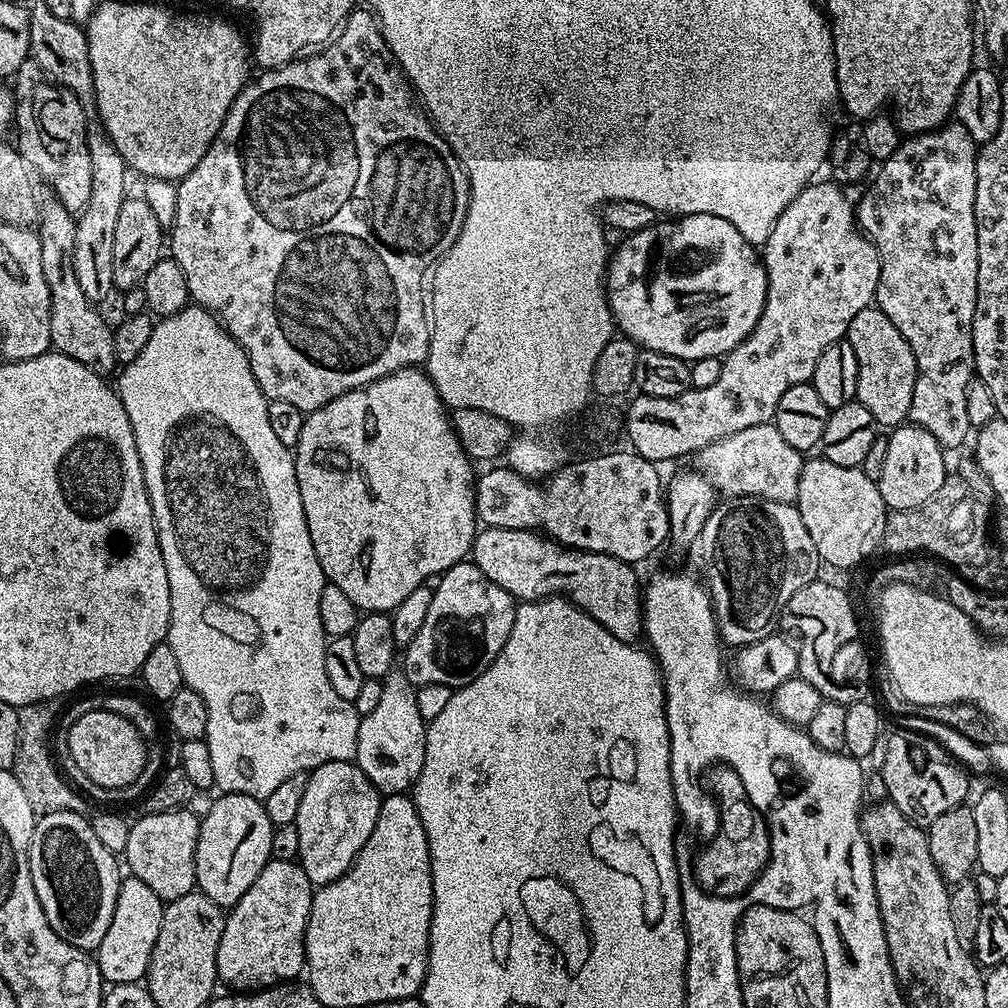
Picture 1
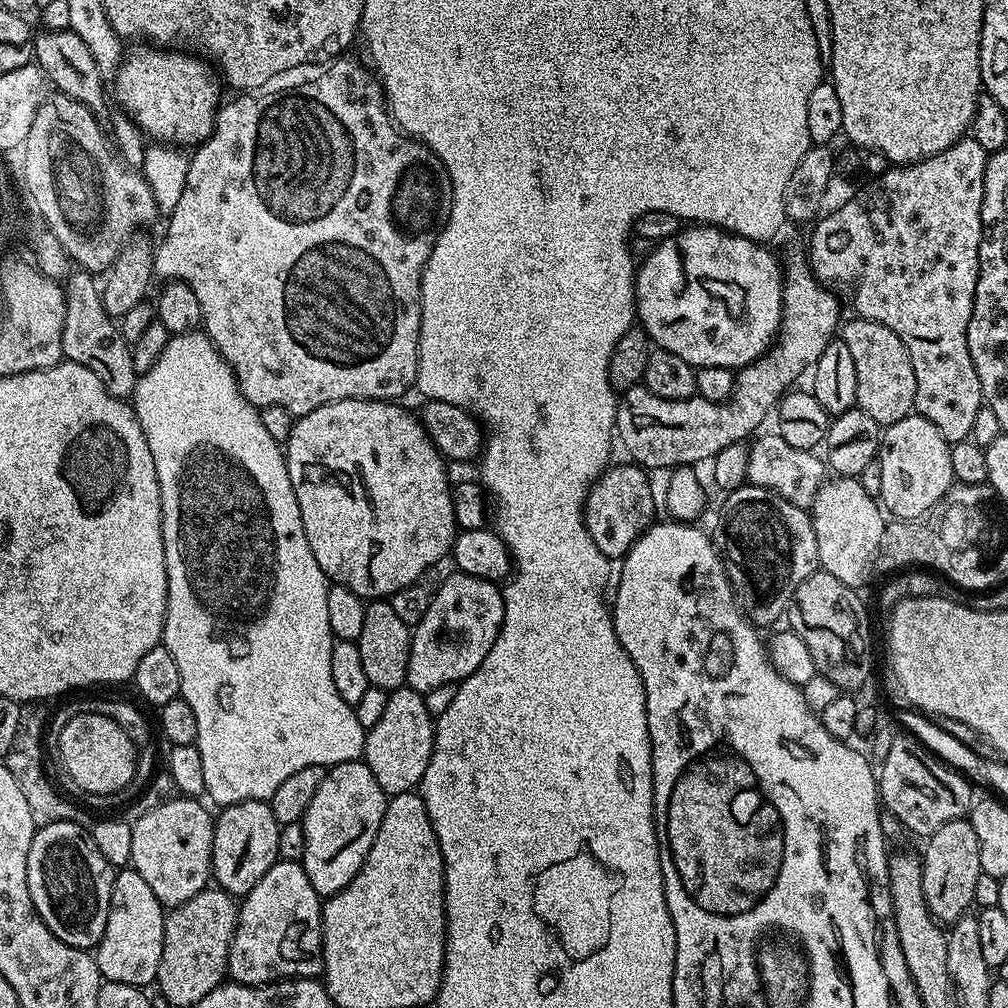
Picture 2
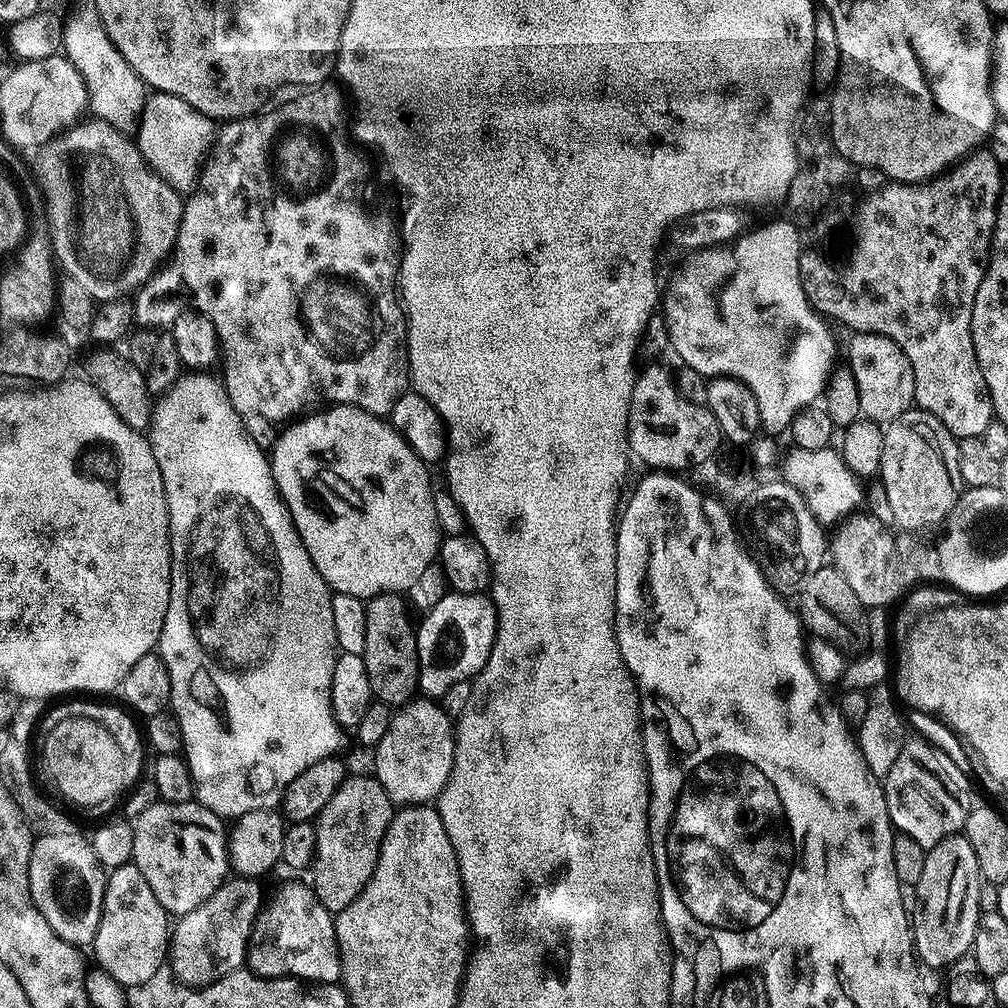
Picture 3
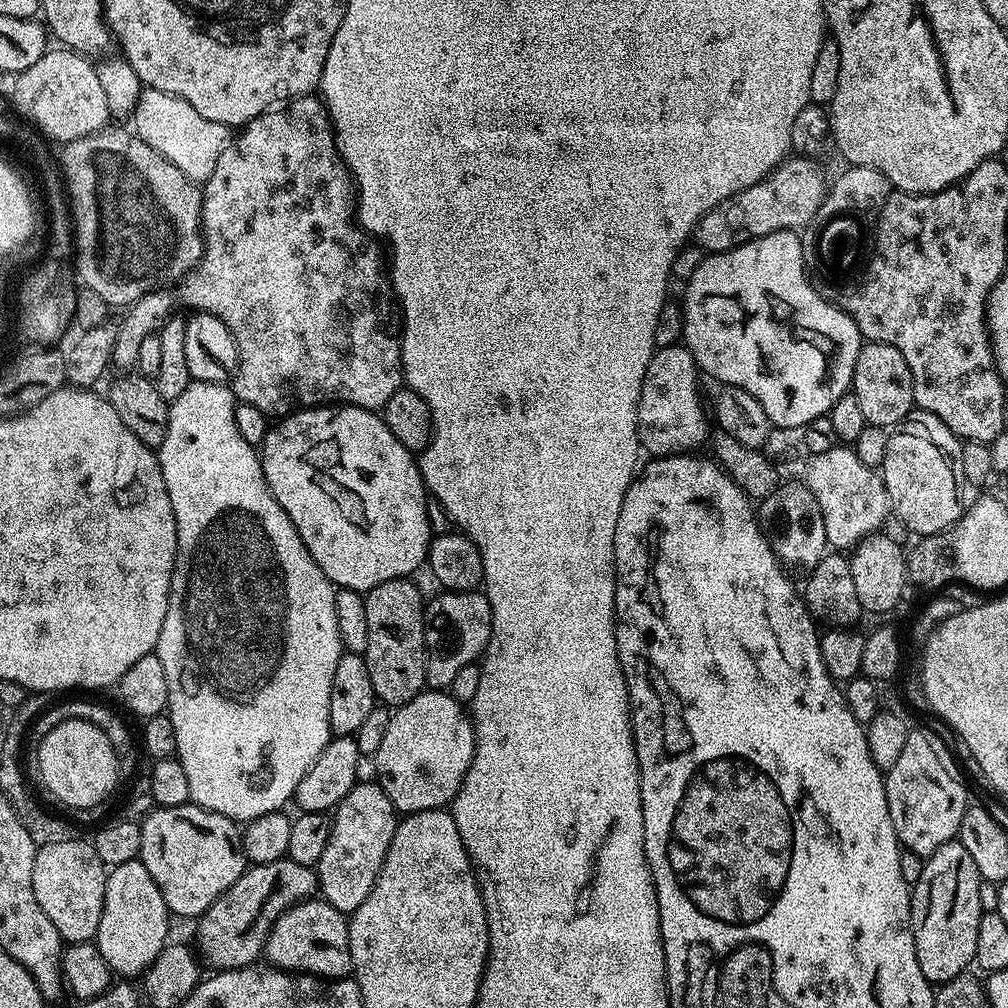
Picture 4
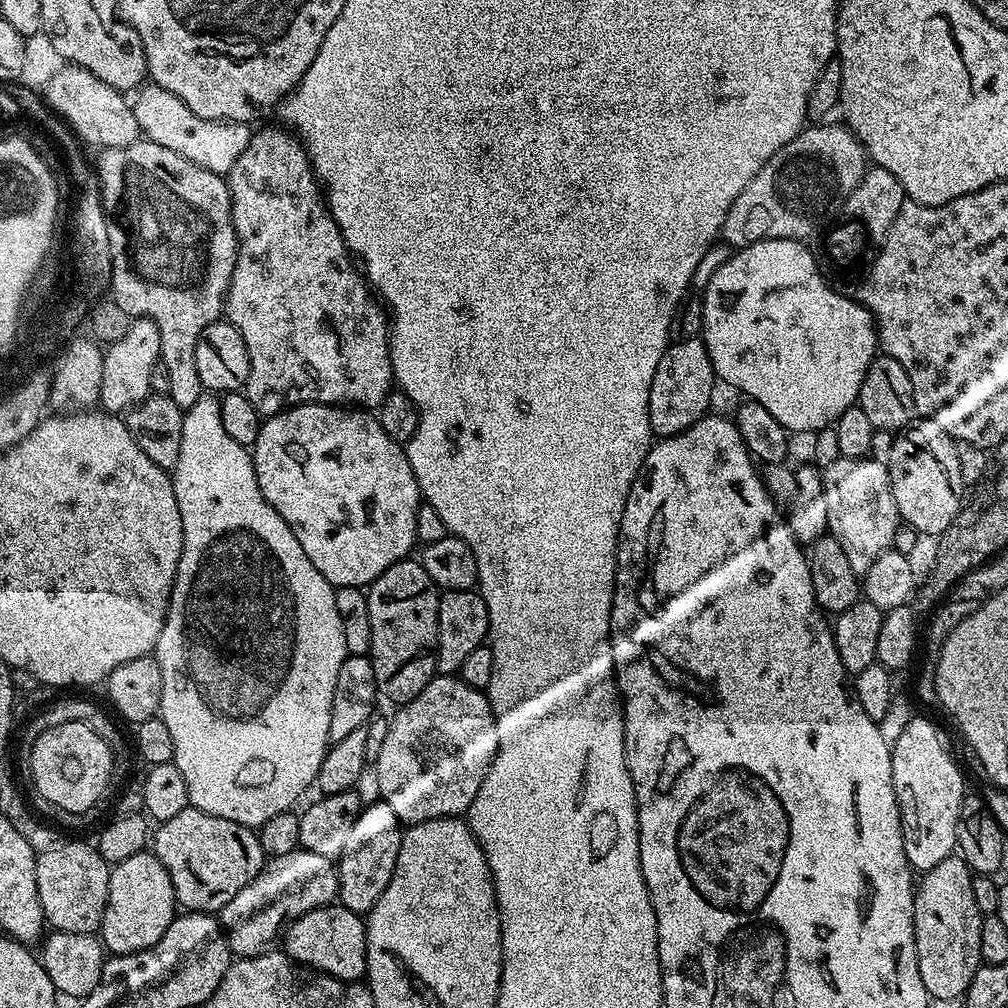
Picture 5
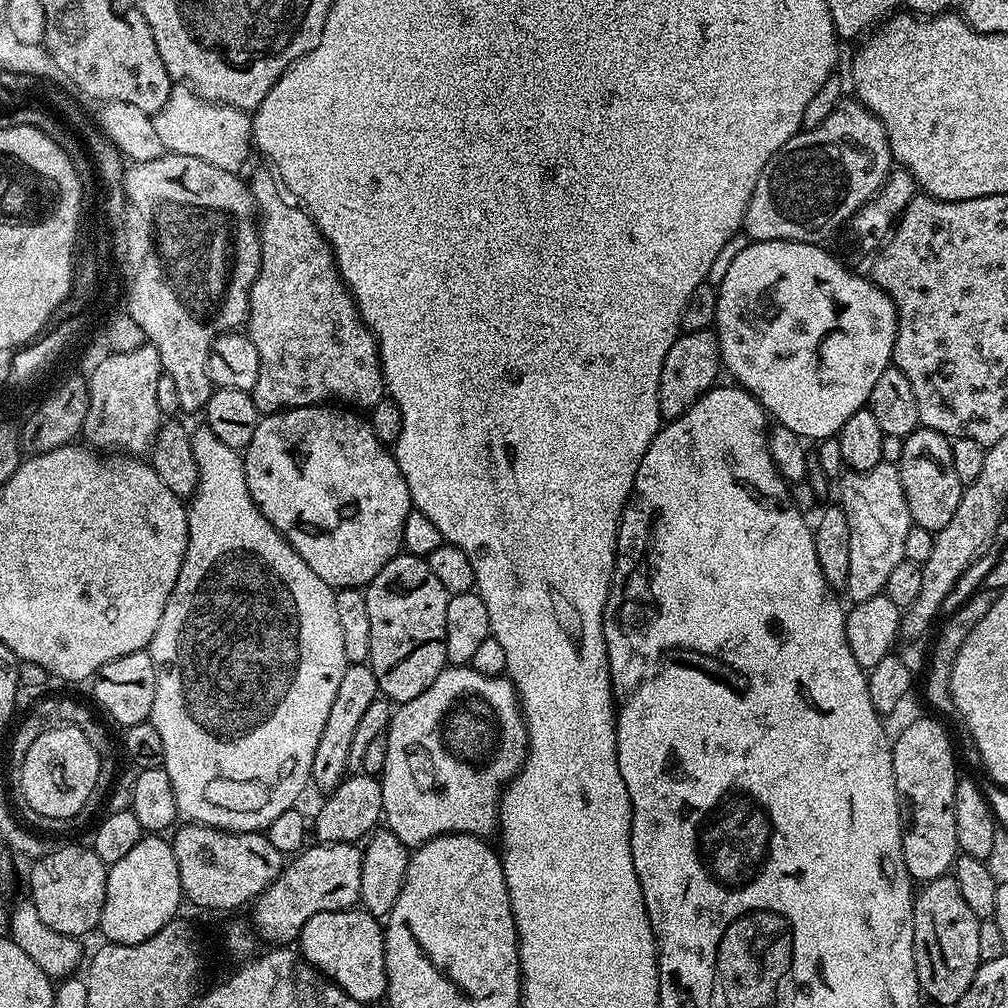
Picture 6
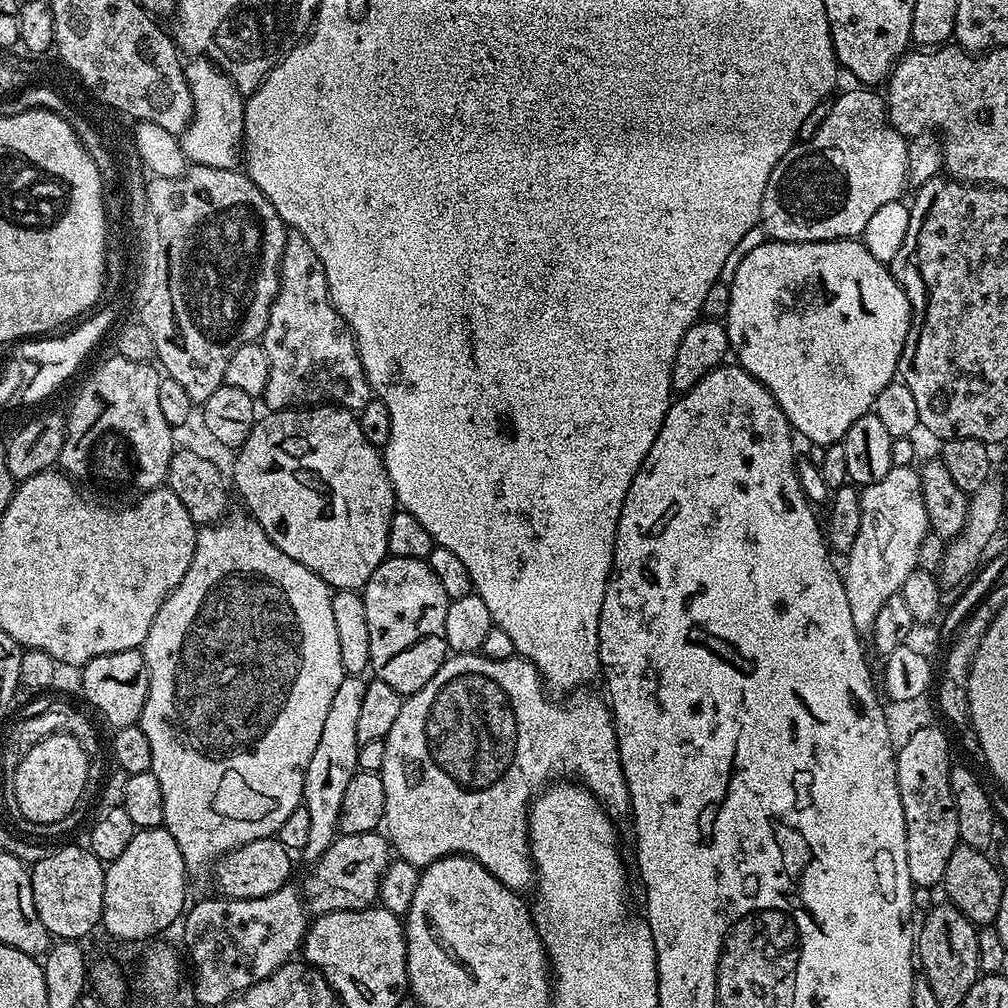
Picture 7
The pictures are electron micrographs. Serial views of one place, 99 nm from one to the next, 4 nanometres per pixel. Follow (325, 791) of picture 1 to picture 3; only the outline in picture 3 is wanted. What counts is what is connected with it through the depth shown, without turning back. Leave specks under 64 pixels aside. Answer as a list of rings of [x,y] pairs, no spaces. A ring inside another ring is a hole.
[[[345,775],[342,786],[334,790],[334,798],[326,802],[326,806],[316,817],[314,823],[318,834],[316,857],[310,869],[310,887],[326,906],[330,913],[341,912],[362,894],[366,882],[370,882],[370,874],[378,866],[382,838],[392,821],[394,805],[391,798],[382,790],[375,775]]]

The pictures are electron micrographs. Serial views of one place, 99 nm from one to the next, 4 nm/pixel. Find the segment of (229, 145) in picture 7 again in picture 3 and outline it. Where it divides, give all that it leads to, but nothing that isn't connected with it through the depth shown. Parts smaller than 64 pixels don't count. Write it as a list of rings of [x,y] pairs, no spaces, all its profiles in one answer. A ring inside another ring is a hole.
[[[153,91],[144,101],[140,126],[134,139],[148,167],[157,172],[175,192],[188,194],[200,179],[202,165],[209,155],[217,131],[217,121],[194,110],[194,106],[182,98]]]

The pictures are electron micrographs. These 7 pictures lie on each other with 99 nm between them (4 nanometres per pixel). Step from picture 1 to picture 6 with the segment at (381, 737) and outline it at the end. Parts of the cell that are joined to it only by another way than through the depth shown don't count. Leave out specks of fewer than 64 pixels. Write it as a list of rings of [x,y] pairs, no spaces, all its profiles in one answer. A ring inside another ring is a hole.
[[[470,666],[445,667],[444,672],[438,674],[438,678],[434,678],[434,682],[430,682],[430,686],[422,690],[422,694],[418,694],[418,698],[410,698],[410,702],[399,705],[393,711],[386,735],[388,737],[386,760],[379,782],[382,786],[382,806],[384,807],[382,820],[387,831],[393,832],[409,850],[415,850],[428,840],[444,836],[447,832],[465,832],[471,836],[488,838],[491,837],[491,832],[493,835],[497,831],[500,819],[500,793],[516,777],[520,767],[524,765],[524,757],[528,755],[528,729],[524,726],[524,714],[518,703],[516,685],[511,679],[504,676],[478,674],[478,670]]]

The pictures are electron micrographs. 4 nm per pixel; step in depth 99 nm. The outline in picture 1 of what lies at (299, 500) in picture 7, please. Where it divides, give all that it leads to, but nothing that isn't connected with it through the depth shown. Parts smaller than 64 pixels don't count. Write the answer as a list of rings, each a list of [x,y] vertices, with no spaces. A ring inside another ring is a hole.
[[[419,367],[400,368],[366,386],[351,388],[338,398],[326,402],[326,406],[307,413],[302,426],[302,438],[298,438],[294,449],[294,459],[298,494],[302,494],[306,526],[310,530],[310,542],[314,542],[314,554],[318,554],[318,562],[324,571],[324,579],[327,583],[339,586],[349,596],[350,602],[354,602],[357,608],[365,613],[391,613],[403,600],[410,598],[410,594],[414,594],[416,588],[427,585],[433,578],[450,570],[450,566],[461,563],[471,553],[472,543],[478,531],[476,485],[474,471],[472,472],[474,464],[462,450],[456,432],[452,429],[444,400],[438,394],[434,382],[428,377],[427,371]]]

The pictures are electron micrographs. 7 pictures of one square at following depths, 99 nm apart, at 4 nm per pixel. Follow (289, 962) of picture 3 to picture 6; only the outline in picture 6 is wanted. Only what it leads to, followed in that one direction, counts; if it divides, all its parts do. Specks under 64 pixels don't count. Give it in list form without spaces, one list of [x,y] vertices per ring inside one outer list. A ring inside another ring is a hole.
[[[359,907],[314,914],[302,926],[298,951],[312,967],[324,973],[350,998],[372,1006],[375,1000],[383,1001],[388,991],[386,958],[384,957],[384,929],[381,921]]]

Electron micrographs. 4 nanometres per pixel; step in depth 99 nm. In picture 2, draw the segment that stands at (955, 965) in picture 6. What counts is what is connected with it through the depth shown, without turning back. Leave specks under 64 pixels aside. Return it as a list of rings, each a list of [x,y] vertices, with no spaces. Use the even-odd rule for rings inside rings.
[[[961,818],[938,826],[924,841],[922,851],[922,890],[930,914],[941,925],[955,924],[974,904],[974,882],[980,877],[978,838],[971,819]]]

